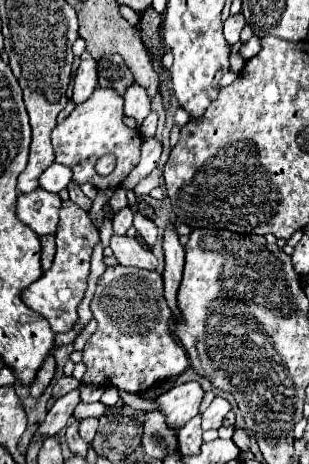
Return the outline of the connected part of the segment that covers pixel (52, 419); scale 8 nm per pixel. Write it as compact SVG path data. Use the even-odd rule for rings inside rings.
M74 389L74 391L70 391L68 395L60 397L60 399L54 403L54 407L48 411L46 419L40 423L34 439L36 439L36 441L42 441L42 439L46 439L46 437L50 437L50 435L58 435L58 433L66 427L66 423L70 421L72 411L74 411L74 407L76 407L78 403L80 403L80 391L78 391L78 389Z

